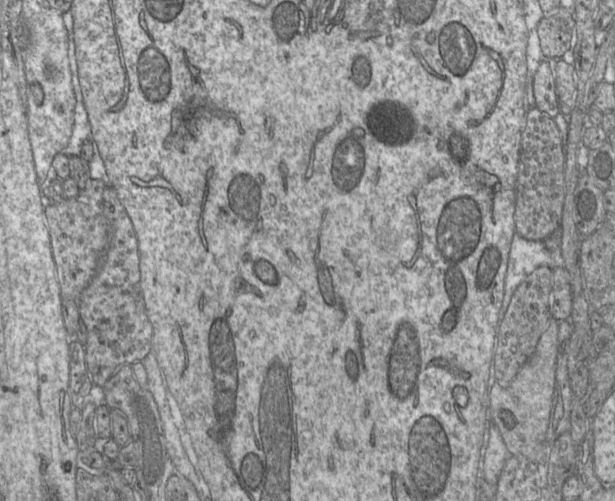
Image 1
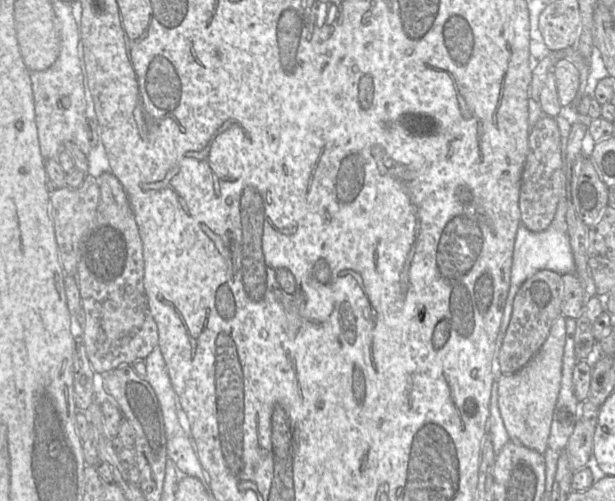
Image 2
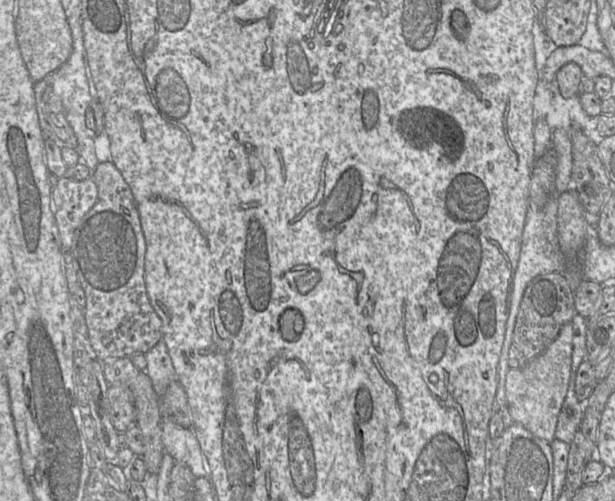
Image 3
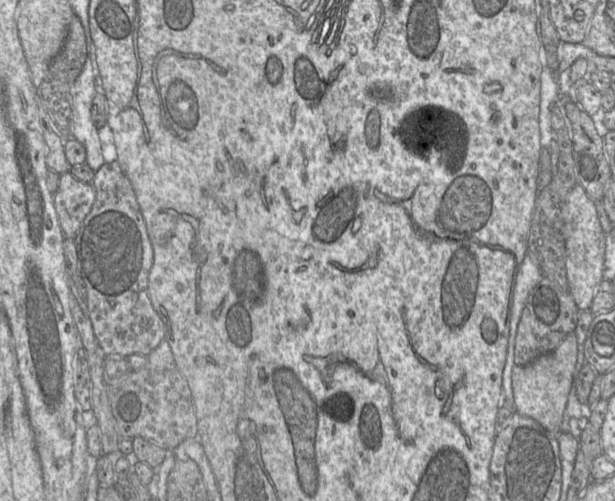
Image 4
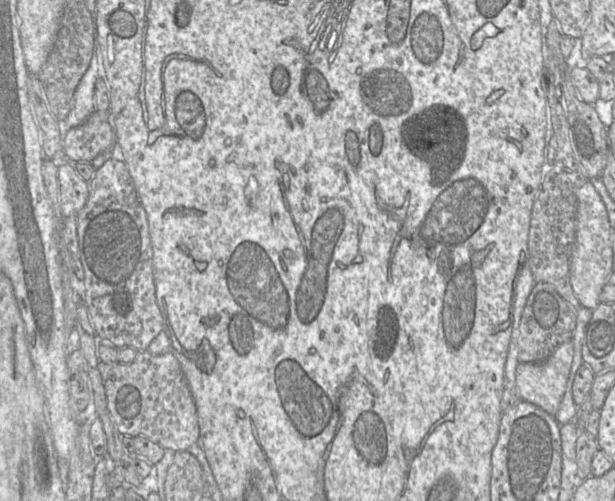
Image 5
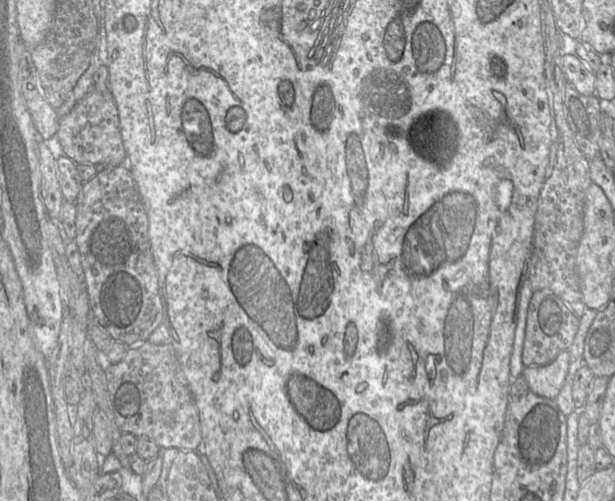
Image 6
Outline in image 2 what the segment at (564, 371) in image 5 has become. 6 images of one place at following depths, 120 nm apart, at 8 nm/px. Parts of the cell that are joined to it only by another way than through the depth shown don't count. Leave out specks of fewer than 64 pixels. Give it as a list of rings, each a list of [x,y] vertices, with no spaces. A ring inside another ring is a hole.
[[[560,316],[531,361],[514,374],[502,374],[498,380],[498,406],[510,440],[544,454],[548,448],[553,411],[560,391],[566,319]]]

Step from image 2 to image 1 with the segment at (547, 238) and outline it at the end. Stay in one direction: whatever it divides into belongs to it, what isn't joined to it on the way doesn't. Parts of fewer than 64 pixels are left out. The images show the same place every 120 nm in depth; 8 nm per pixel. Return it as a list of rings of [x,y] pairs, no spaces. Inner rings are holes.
[[[515,232],[508,256],[499,323],[508,309],[516,288],[540,266],[548,266],[551,269],[563,267],[561,252],[550,252],[543,241],[526,240]]]

